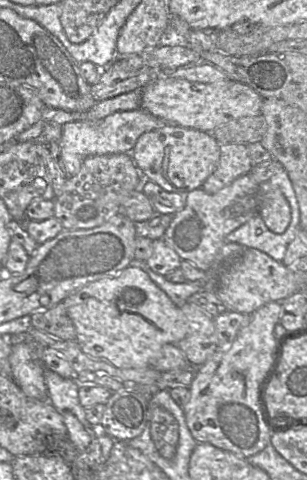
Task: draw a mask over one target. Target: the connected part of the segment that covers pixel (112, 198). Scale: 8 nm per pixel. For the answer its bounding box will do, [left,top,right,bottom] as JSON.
[54,153,144,230]

